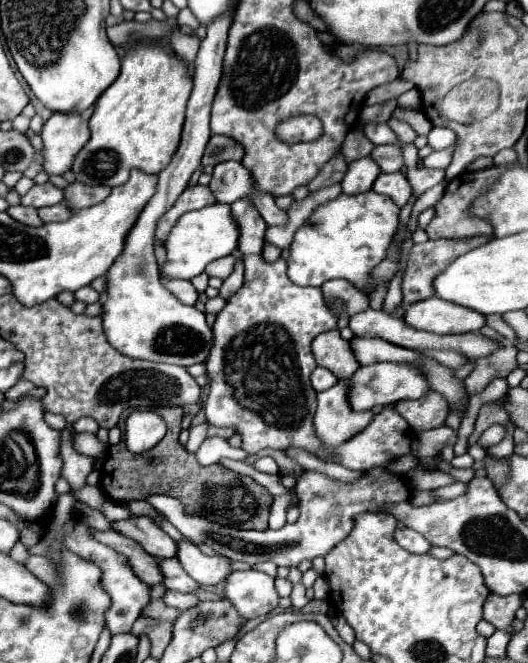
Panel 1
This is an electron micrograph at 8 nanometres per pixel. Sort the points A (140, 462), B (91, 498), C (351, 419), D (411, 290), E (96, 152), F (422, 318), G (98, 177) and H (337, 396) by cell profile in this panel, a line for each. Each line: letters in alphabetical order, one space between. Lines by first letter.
A
B
C H
D
E G
F

